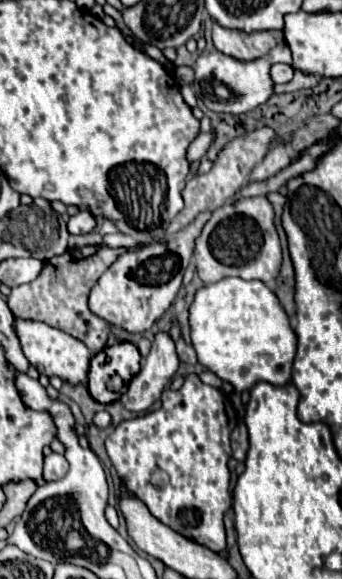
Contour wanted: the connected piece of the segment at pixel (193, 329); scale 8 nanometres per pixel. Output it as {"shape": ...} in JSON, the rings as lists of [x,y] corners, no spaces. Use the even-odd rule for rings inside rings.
{"shape":[[[224,277],[196,291],[190,305],[190,337],[198,361],[242,393],[258,381],[286,385],[296,353],[296,333],[276,299],[262,281]]]}

